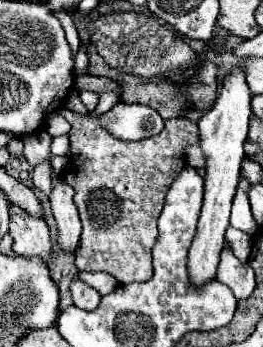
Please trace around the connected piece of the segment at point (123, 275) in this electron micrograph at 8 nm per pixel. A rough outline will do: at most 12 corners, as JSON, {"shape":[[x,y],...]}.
{"shape":[[72,124],[75,265],[150,280],[156,220],[198,126],[124,142]]}

